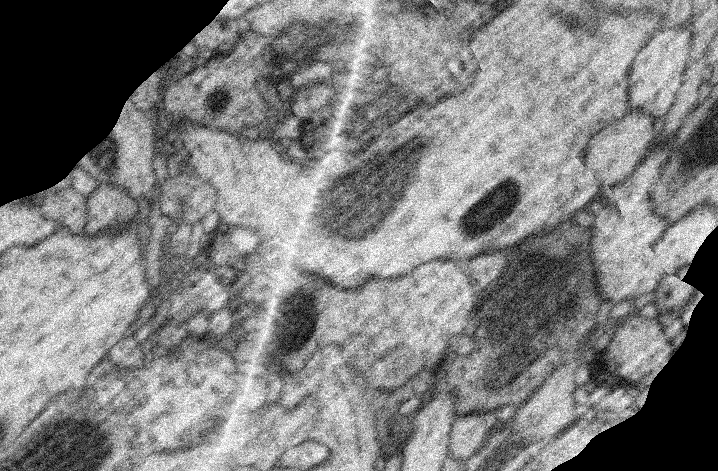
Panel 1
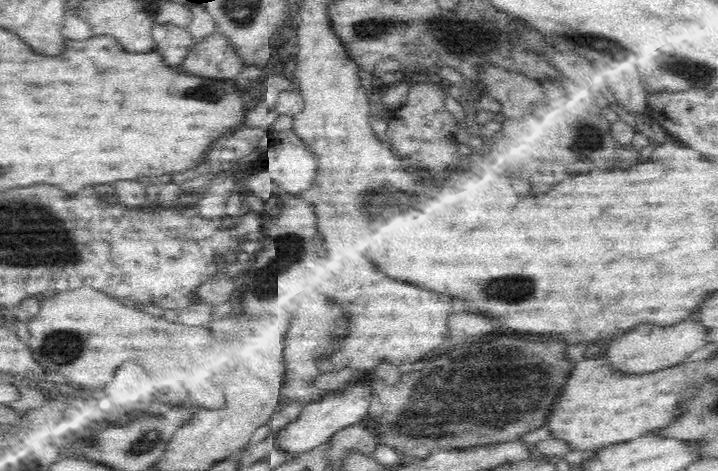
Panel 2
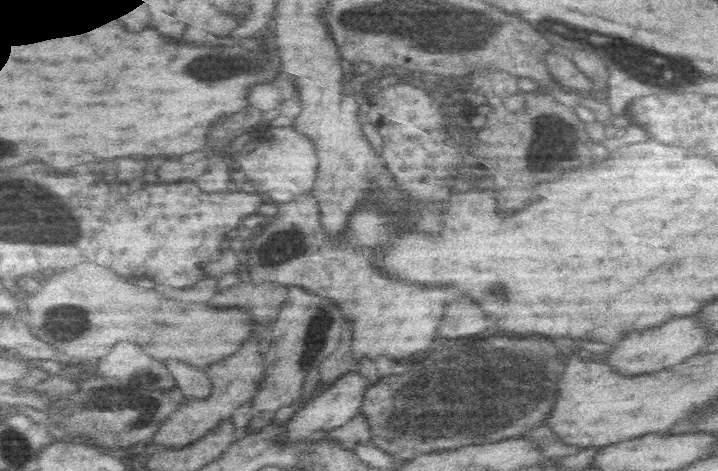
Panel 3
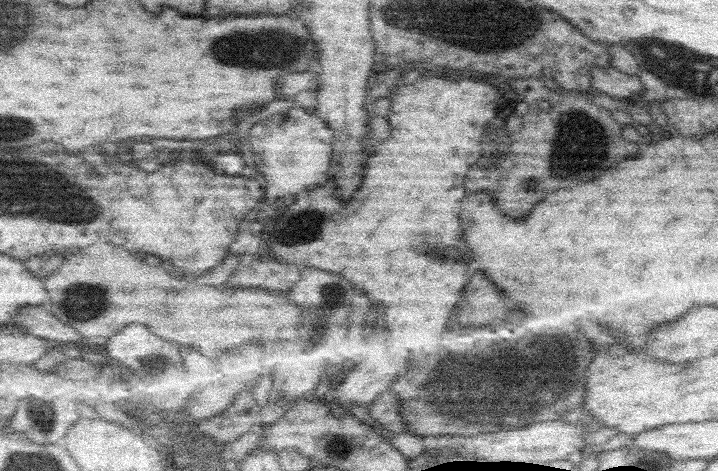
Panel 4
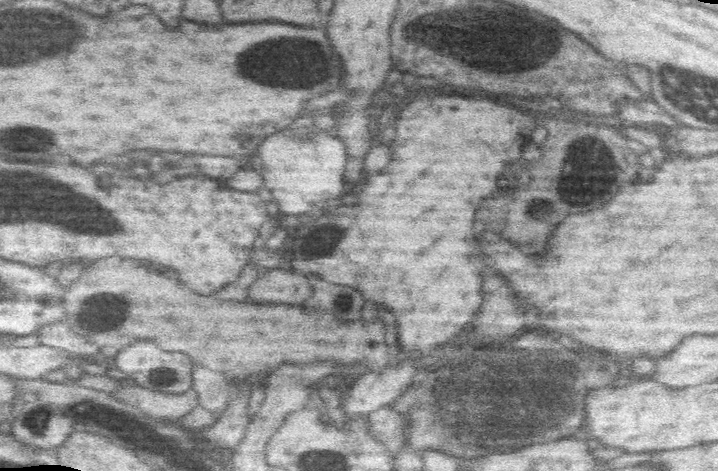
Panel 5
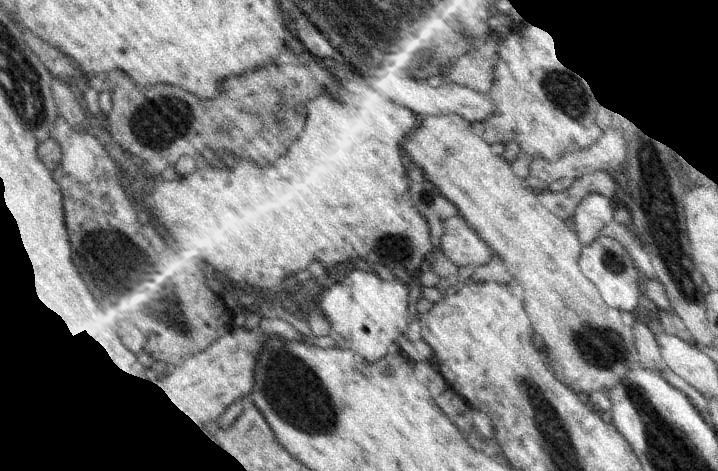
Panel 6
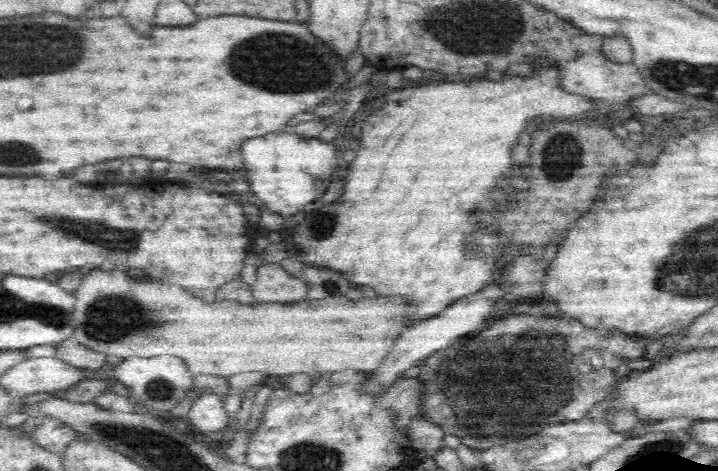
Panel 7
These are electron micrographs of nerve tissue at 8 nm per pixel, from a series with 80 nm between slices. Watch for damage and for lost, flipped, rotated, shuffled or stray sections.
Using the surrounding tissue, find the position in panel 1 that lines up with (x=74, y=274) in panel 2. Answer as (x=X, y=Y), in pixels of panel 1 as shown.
(x=138, y=450)

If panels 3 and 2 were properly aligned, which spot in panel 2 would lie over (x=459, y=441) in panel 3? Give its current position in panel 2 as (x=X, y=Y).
(x=478, y=438)

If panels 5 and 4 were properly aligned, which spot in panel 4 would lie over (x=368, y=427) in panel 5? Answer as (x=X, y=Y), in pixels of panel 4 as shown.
(x=380, y=408)

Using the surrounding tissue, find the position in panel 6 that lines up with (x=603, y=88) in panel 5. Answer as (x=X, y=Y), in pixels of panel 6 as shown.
(x=89, y=171)

